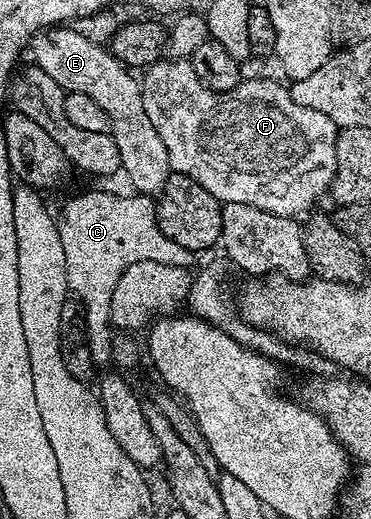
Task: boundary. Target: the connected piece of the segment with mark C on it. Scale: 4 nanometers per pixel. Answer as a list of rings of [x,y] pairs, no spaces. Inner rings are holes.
[[[91,191],[89,193],[83,193],[71,198],[63,207],[61,213],[58,214],[57,226],[59,227],[59,239],[62,240],[63,253],[66,256],[67,266],[67,279],[70,292],[76,297],[76,300],[82,304],[82,309],[85,312],[85,334],[86,345],[88,350],[91,351],[91,359],[94,366],[101,367],[101,365],[109,365],[112,360],[112,347],[113,340],[115,338],[115,330],[112,326],[111,317],[111,298],[115,293],[115,286],[119,283],[119,278],[126,271],[127,267],[131,267],[132,263],[143,262],[144,260],[150,260],[151,262],[167,263],[173,266],[190,266],[191,257],[193,257],[192,250],[179,245],[179,243],[172,242],[167,238],[167,235],[163,234],[163,231],[159,230],[156,206],[150,196],[146,194],[131,193],[131,196],[127,195],[115,195],[113,193],[107,193],[105,191]]]

